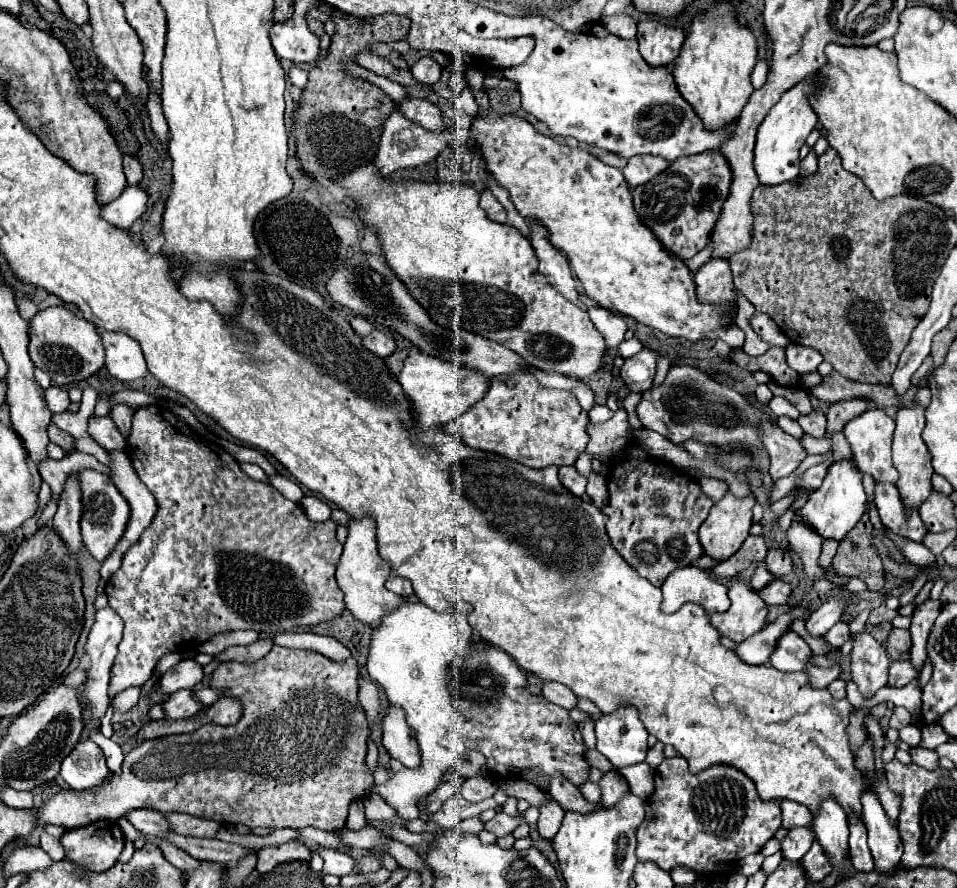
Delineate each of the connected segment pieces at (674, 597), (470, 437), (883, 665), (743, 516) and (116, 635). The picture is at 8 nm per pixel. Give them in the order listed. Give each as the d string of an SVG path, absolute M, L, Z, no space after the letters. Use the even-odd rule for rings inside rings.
M684 566L672 572L668 580L662 584L662 610L664 612L676 612L682 604L694 602L700 604L708 614L724 612L730 608L728 598L728 586L712 578L700 568Z
M522 368L514 374L502 374L502 376L494 376L490 378L490 386L486 396L476 402L466 414L460 416L460 432L458 436L476 450L484 450L484 452L494 452L500 454L508 460L520 462L528 468L546 468L550 464L554 466L562 466L562 464L574 464L576 458L584 452L590 436L588 436L588 424L590 424L590 416L588 412L578 404L576 396L570 390L552 390L542 386L536 376Z
M858 632L852 636L850 654L852 682L856 682L864 698L872 698L888 682L890 660L880 642L876 642L868 632Z
M730 492L712 506L710 516L700 526L700 544L704 554L716 562L728 560L748 536L752 526L752 509L756 500L734 498Z
M110 606L98 610L96 612L96 622L94 622L94 626L90 630L90 636L88 636L88 642L86 642L86 654L90 658L90 666L84 670L86 680L84 680L84 688L78 694L80 706L88 708L98 722L102 722L102 718L104 718L108 706L110 706L108 680L110 680L110 668L112 668L114 658L118 654L118 642L120 640L122 640L122 620L120 620L120 616Z

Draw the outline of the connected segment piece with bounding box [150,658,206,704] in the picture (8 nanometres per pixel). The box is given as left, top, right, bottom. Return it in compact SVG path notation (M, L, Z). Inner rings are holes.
M192 658L182 660L172 670L168 670L166 676L162 676L160 690L158 692L152 692L150 698L156 704L160 704L162 702L162 696L160 694L172 694L172 692L182 690L182 688L190 688L192 690L196 684L200 684L204 680L204 676L206 676L204 674L204 668L196 660L192 660Z

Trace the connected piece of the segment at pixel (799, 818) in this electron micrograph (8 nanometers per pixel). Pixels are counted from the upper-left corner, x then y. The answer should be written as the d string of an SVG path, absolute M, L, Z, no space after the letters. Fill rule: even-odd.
M780 800L782 806L782 828L792 830L796 826L810 826L812 824L812 812L792 800Z

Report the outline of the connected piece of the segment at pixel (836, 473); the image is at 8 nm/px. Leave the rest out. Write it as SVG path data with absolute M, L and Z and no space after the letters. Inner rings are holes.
M836 460L828 468L822 486L810 496L808 504L802 508L804 520L814 524L814 528L824 538L836 538L836 540L842 540L856 526L856 522L862 518L864 512L866 512L866 492L862 486L862 474L858 472L852 460Z

